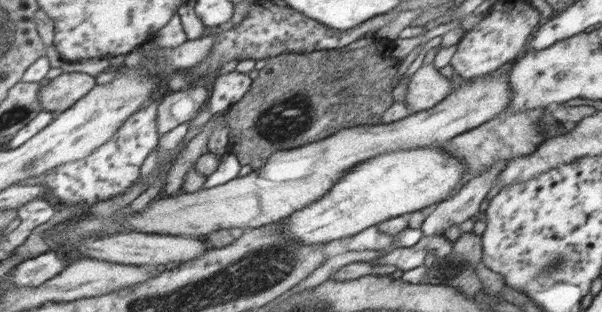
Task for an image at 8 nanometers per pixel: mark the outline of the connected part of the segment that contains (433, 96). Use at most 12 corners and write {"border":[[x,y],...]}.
{"border":[[429,65],[411,76],[404,103],[412,113],[435,106],[452,84]]}

